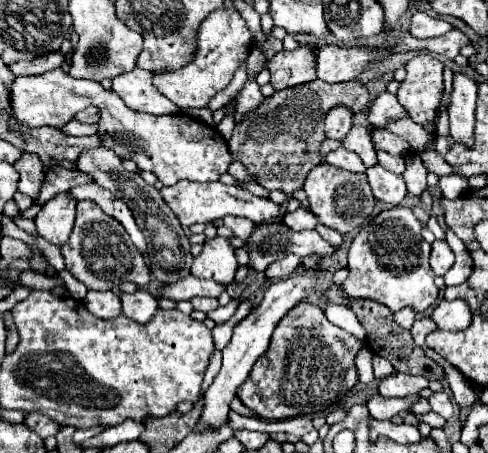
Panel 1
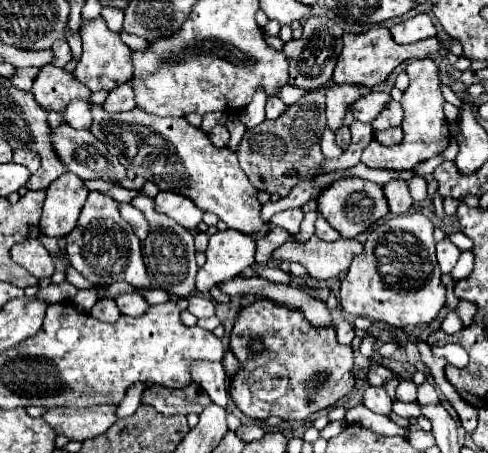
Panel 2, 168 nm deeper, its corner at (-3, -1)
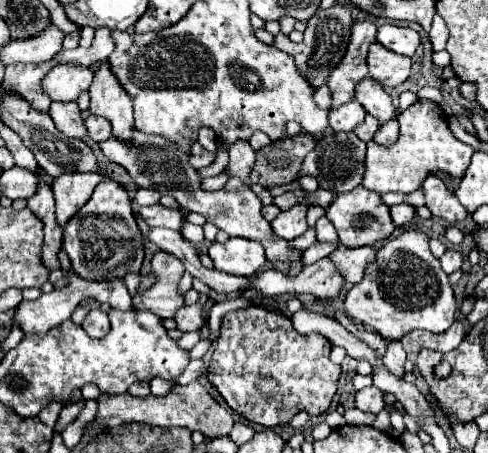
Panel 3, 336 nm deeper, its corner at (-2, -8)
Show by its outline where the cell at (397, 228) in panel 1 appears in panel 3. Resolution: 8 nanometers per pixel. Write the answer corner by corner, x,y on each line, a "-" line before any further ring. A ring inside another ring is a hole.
406,230
398,238
388,240
376,256
376,262
366,268
366,276
362,282
354,284
344,300
344,312
348,318
352,318
356,324
364,324
378,332
386,340
400,340
404,334
412,330
428,330
428,332
446,332
452,322
456,320
456,300
450,286
450,278
446,272
442,272
440,260
432,256
428,248
428,236
420,230

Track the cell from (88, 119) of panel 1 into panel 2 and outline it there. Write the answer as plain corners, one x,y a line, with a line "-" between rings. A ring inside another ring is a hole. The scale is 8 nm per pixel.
73,101
63,119
73,127
73,129
89,129
91,127
91,113
89,113
89,105
85,101

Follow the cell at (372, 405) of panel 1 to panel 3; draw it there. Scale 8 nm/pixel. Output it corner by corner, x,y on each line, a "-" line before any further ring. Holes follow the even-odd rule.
368,386
356,392
356,408
362,412
378,414
384,408
384,394
380,388

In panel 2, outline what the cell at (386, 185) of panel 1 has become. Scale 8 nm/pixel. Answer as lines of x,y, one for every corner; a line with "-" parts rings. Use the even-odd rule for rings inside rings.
393,179
389,183
383,185
383,193
387,197
387,203
389,203
389,211
393,215
403,215
409,211
409,207
413,205
413,199
409,195
409,187
407,187
407,181
403,179

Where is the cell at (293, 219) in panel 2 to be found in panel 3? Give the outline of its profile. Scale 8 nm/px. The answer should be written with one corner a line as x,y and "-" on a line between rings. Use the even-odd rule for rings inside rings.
296,204
294,208
286,210
286,212
280,212
270,224
272,224
272,232
278,236
278,238
284,238
284,240
294,240
296,236
304,234
308,230
308,222
306,222
306,206
302,204

